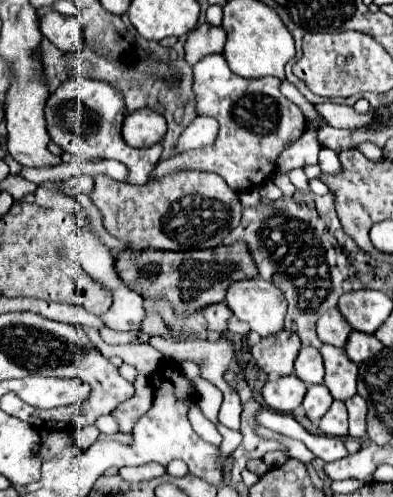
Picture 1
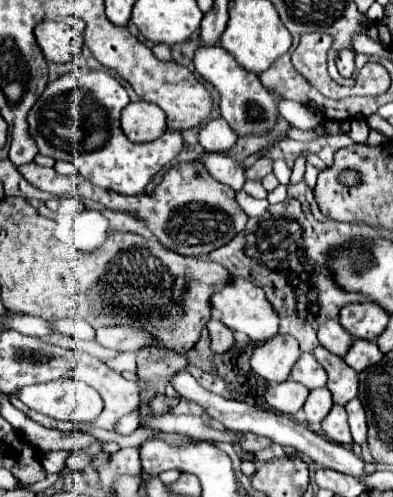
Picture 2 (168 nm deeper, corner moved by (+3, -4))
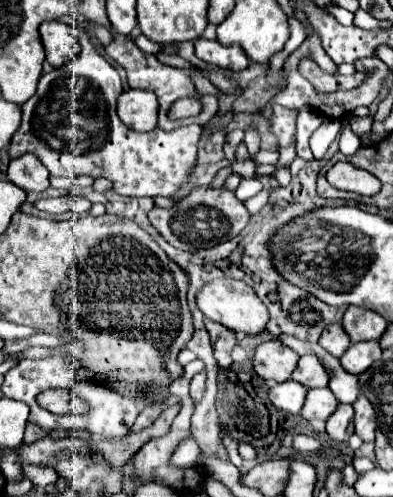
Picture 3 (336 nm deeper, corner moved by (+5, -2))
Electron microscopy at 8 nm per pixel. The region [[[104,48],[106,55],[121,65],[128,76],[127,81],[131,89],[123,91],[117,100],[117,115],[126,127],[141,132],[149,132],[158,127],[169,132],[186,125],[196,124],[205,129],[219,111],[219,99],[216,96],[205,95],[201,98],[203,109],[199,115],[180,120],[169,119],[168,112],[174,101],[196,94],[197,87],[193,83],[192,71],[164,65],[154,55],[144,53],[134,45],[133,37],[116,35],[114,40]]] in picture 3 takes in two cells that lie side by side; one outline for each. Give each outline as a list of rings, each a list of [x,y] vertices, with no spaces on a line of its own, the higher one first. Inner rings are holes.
[[[116,35],[114,40],[112,40],[109,45],[105,45],[104,48],[106,55],[111,57],[111,59],[114,59],[118,65],[121,65],[123,69],[125,69],[126,75],[128,76],[128,85],[130,85],[131,89],[149,91],[156,95],[159,106],[157,127],[163,129],[163,131],[169,132],[192,124],[200,125],[200,127],[205,129],[208,123],[211,122],[212,117],[219,111],[219,99],[216,96],[205,95],[201,98],[203,109],[199,115],[180,120],[169,119],[168,112],[174,101],[184,97],[191,97],[196,94],[197,87],[195,87],[193,83],[192,71],[164,65],[164,63],[158,61],[158,58],[154,55],[144,53],[144,51],[134,45],[133,37]]]
[[[140,89],[123,91],[117,100],[117,115],[122,123],[136,131],[152,131],[158,124],[158,98]]]

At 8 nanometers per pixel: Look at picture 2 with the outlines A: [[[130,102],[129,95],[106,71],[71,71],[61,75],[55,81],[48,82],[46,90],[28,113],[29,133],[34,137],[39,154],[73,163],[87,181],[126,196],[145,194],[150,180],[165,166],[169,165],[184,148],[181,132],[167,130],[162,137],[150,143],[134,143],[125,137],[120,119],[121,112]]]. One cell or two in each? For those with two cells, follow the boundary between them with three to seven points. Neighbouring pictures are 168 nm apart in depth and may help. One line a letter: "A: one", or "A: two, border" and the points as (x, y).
A: one

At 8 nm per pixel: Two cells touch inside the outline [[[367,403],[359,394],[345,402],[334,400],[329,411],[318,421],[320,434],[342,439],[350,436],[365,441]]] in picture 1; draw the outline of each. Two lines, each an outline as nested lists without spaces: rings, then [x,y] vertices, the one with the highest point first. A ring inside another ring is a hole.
[[[353,395],[344,402],[348,412],[348,433],[351,438],[366,439],[367,403],[361,395]]]
[[[334,400],[329,411],[318,421],[320,434],[345,439],[348,433],[348,412],[344,401]]]

